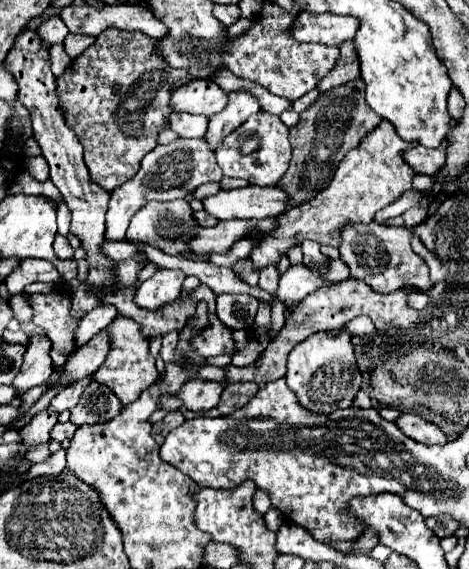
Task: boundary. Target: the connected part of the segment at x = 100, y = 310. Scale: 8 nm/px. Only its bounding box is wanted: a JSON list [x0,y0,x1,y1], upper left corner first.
[76,305,116,349]

